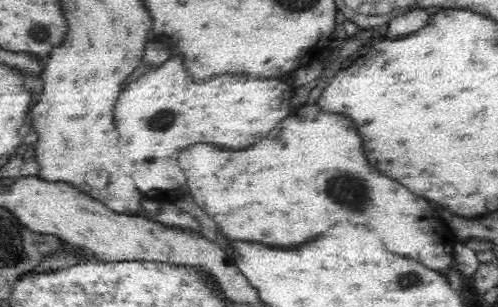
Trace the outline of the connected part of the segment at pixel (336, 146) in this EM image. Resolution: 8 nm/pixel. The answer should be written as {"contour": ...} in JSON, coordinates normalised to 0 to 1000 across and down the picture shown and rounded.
{"contour":[[[616,339],[592,358],[584,378],[576,378],[576,391],[564,391],[532,456],[520,456],[496,489],[460,495],[460,489],[436,489],[424,469],[392,469],[384,482],[371,482],[359,502],[359,534],[371,554],[380,625],[388,632],[392,658],[444,736],[448,762],[468,782],[528,788],[536,801],[584,808],[592,795],[629,782],[633,769],[641,769],[661,736],[685,717],[689,723],[705,717],[709,730],[725,730],[741,749],[745,743],[757,749],[761,736],[769,736],[761,710],[797,697],[797,717],[805,710],[813,723],[809,749],[817,756],[833,749],[837,795],[853,788],[849,795],[853,808],[849,821],[837,821],[829,814],[837,801],[773,801],[777,814],[817,827],[821,840],[833,840],[845,860],[884,889],[894,886],[898,866],[906,866],[914,782],[902,752],[892,746],[884,717],[882,723],[873,717],[873,704],[845,704],[845,691],[857,678],[857,651],[829,638],[813,606],[769,573],[761,554],[753,554],[737,528],[729,495],[729,456],[713,404],[705,404],[697,378],[665,378],[665,365],[641,365],[633,339]]]}

